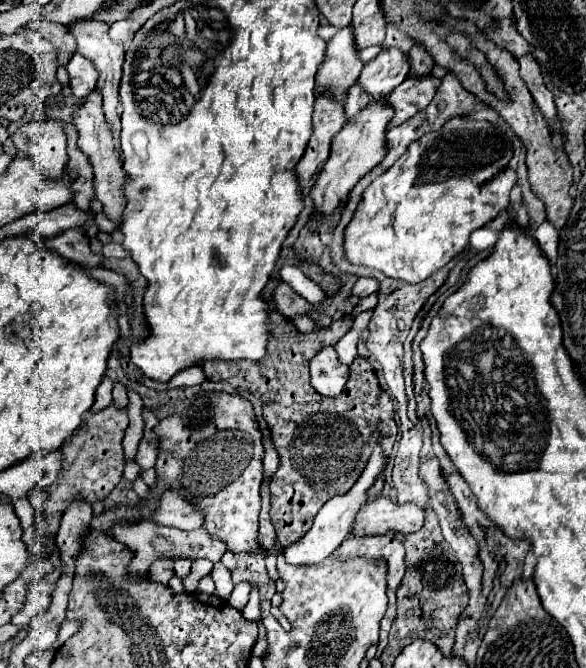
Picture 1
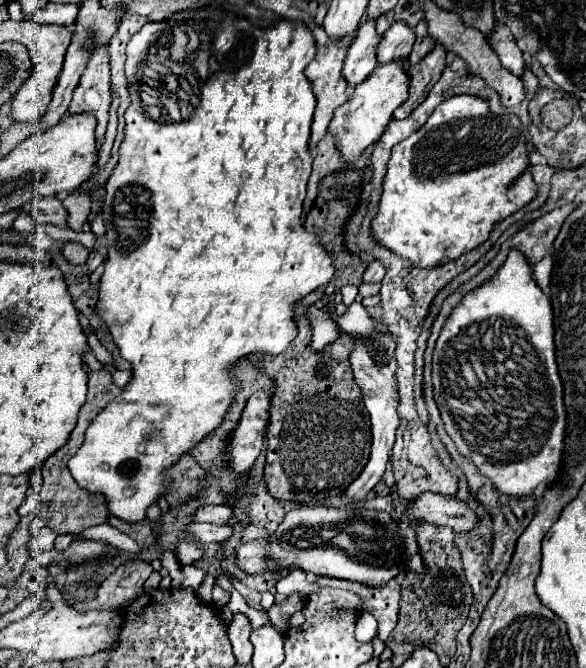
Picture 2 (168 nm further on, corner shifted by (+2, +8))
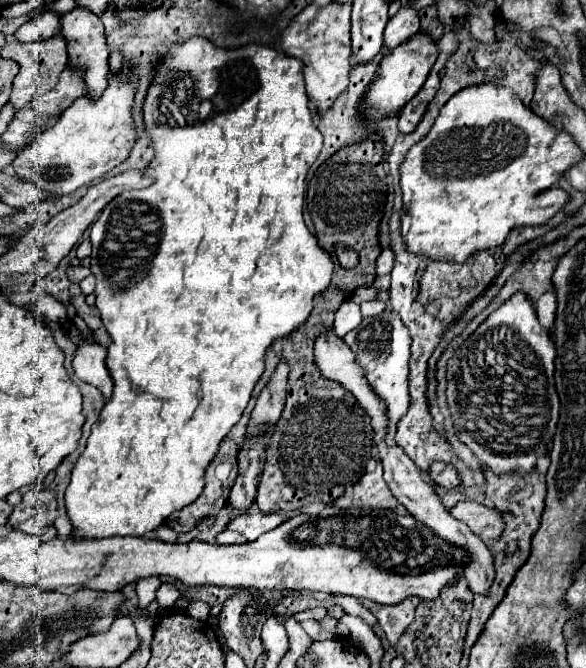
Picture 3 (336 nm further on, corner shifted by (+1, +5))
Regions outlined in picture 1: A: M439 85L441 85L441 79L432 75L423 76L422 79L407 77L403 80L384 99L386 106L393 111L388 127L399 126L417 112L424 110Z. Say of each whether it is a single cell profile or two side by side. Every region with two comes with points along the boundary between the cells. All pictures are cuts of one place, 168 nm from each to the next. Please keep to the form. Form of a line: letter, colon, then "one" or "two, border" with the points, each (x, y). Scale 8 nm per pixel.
A: one

